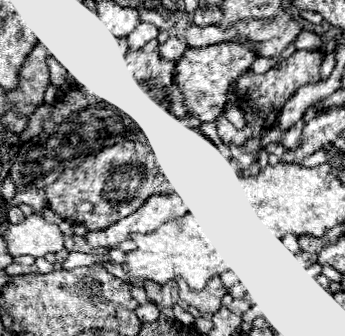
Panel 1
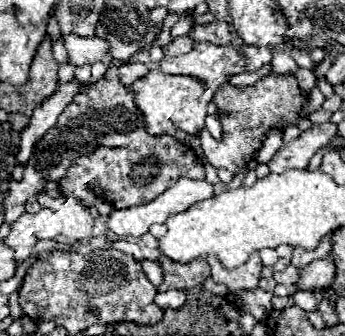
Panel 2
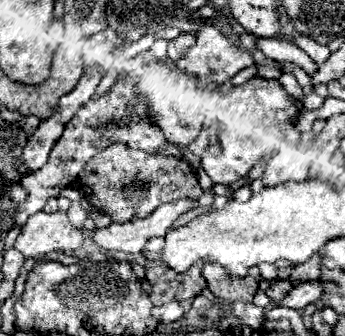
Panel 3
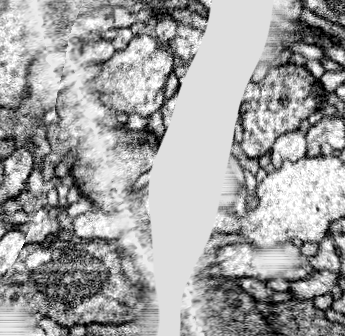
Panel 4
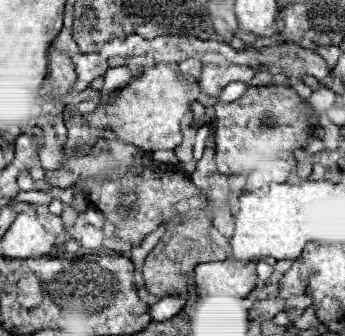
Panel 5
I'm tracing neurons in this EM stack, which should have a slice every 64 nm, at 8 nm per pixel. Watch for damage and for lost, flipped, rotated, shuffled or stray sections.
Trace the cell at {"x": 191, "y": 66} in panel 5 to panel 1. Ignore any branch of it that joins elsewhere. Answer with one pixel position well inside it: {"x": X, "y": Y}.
{"x": 207, "y": 17}

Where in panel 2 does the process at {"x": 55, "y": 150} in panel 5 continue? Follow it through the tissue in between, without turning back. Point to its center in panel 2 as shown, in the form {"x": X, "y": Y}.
{"x": 43, "y": 82}

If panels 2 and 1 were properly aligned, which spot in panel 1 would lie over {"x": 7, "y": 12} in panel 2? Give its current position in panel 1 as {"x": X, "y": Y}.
{"x": 0, "y": 19}

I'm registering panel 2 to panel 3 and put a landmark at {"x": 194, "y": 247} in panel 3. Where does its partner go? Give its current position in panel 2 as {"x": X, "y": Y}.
{"x": 198, "y": 236}

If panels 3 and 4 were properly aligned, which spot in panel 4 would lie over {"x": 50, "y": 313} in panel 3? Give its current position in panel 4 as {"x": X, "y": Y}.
{"x": 27, "y": 297}

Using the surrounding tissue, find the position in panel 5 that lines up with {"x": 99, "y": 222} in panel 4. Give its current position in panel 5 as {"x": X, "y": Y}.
{"x": 110, "y": 234}

